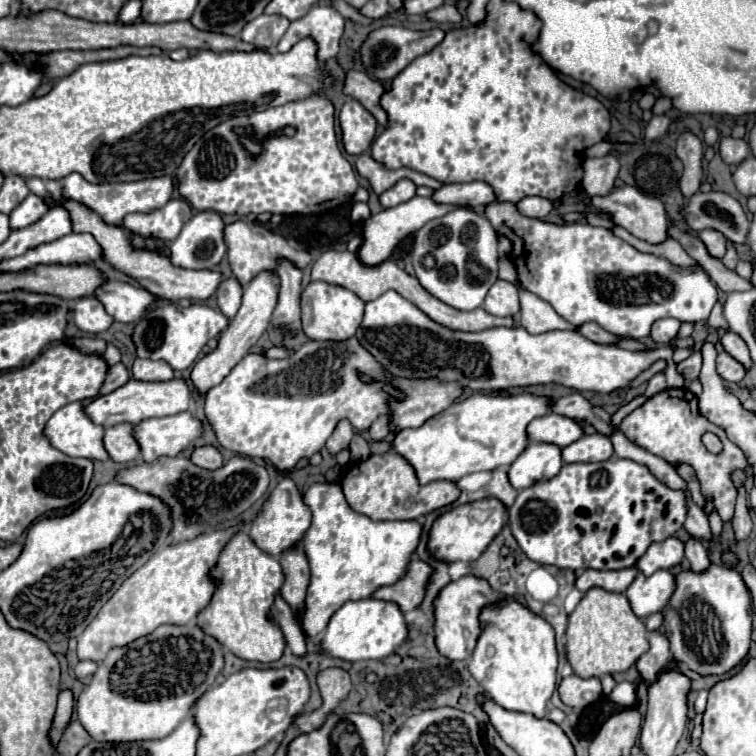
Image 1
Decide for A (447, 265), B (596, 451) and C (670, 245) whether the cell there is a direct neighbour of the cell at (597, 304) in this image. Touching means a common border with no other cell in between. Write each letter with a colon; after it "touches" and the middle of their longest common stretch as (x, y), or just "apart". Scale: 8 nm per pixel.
A: touches (490, 223)
B: apart
C: touches (649, 253)

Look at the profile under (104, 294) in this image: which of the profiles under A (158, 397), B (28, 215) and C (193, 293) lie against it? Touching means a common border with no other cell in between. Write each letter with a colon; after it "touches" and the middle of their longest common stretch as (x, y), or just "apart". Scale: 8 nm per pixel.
A: apart
B: apart
C: touches (148, 290)

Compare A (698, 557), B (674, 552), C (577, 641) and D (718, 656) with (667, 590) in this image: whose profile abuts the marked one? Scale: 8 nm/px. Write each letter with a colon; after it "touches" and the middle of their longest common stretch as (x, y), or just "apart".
A: apart
B: touches (654, 572)
C: touches (632, 608)
D: touches (672, 594)

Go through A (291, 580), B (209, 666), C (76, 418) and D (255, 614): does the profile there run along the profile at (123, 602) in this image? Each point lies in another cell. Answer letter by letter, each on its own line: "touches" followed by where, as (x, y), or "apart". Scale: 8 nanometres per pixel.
A: apart
B: touches (146, 635)
C: apart
D: touches (212, 577)

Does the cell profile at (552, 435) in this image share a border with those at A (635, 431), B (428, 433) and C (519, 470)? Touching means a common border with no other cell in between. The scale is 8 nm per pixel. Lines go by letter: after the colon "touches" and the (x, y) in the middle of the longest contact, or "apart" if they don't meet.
A: apart
B: touches (531, 421)
C: touches (547, 442)

